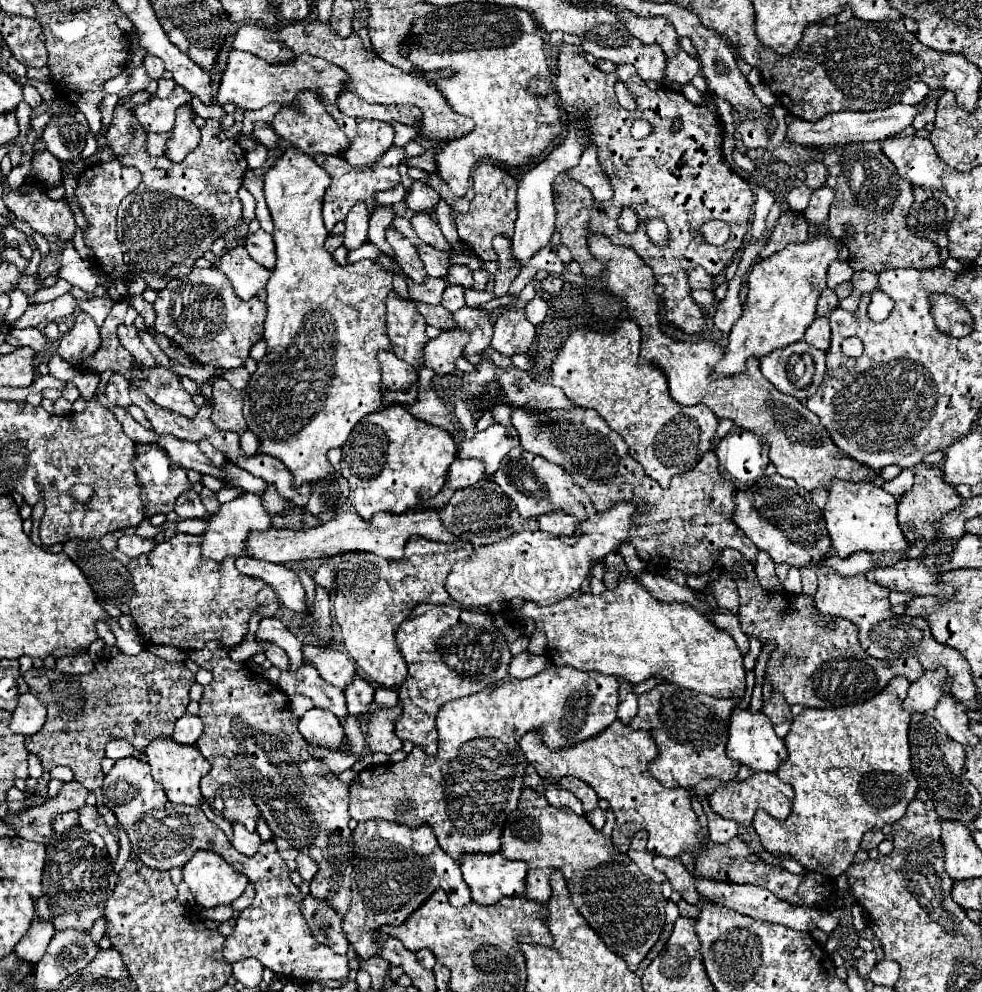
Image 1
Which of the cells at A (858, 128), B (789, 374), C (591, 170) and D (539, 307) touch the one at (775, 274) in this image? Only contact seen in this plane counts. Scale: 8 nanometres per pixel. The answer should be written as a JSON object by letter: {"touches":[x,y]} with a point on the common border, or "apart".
{"A":"apart","B":{"touches":[782,347]},"C":"apart","D":"apart"}

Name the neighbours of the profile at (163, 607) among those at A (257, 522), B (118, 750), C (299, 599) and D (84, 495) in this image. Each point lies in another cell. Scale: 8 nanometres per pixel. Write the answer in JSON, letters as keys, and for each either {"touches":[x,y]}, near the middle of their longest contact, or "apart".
{"A":{"touches":[212,558]},"B":"apart","C":{"touches":[260,580]},"D":"apart"}

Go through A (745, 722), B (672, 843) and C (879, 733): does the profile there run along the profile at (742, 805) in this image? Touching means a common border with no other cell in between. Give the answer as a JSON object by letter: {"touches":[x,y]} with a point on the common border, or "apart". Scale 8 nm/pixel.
{"A":{"touches":[764,772]},"B":"apart","C":{"touches":[791,806]}}

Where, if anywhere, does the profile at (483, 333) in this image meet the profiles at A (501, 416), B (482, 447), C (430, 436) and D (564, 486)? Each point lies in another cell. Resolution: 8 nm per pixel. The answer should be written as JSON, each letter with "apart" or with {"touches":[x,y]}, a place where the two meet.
{"A":"apart","B":"apart","C":"apart","D":"apart"}

